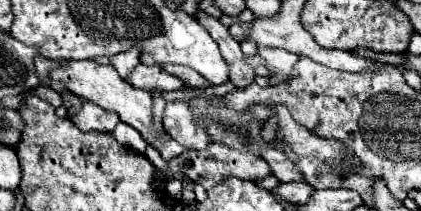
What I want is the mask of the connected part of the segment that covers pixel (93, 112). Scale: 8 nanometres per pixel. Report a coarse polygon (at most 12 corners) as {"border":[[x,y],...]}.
{"border":[[84,101],[70,119],[84,133],[110,133],[118,113]]}

